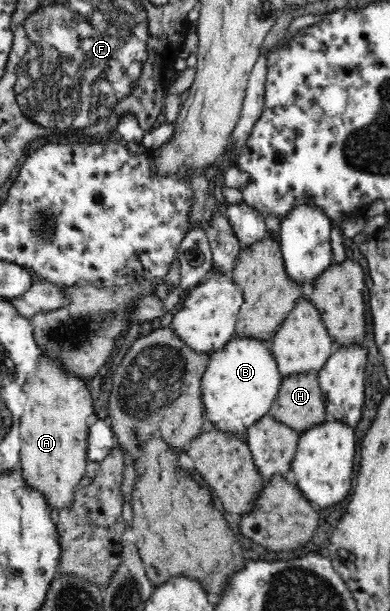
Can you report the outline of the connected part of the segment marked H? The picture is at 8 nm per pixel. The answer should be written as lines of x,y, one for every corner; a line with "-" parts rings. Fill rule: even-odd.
306,371
282,376
268,413
298,433
321,423
329,415
326,413
318,372

